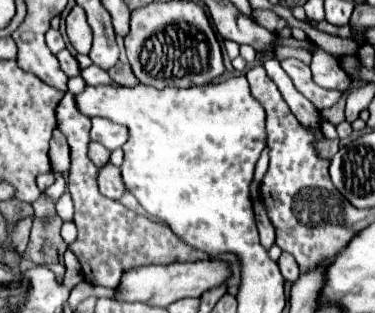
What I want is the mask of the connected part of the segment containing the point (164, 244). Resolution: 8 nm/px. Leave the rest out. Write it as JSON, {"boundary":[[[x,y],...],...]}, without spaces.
{"boundary":[[[66,93],[58,105],[58,129],[66,135],[70,145],[70,195],[74,199],[74,225],[78,229],[76,241],[68,249],[78,257],[82,265],[82,277],[92,283],[107,288],[116,288],[124,271],[146,265],[170,265],[176,261],[198,261],[208,255],[192,249],[188,243],[178,239],[178,235],[164,223],[148,221],[146,217],[126,215],[128,209],[118,201],[102,197],[96,187],[98,167],[88,159],[90,143],[90,119],[76,111],[74,95]]]}

